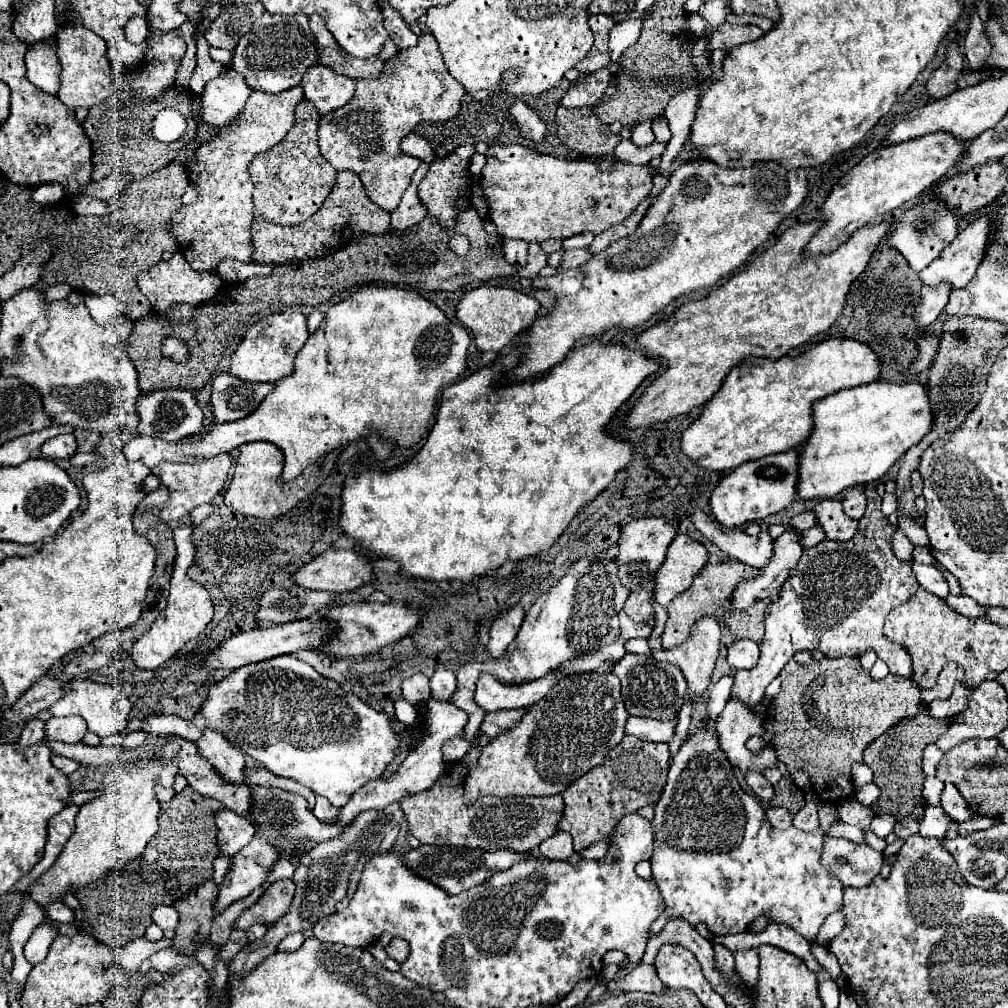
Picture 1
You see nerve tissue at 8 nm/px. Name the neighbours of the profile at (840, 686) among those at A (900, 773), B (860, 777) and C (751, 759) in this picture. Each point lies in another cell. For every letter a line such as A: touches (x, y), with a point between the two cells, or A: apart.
A: touches (887, 731)
B: touches (850, 774)
C: touches (775, 751)

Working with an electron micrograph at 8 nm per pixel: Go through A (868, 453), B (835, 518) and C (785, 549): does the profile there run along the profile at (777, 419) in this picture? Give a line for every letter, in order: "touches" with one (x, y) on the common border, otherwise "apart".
A: touches (828, 396)
B: apart
C: apart

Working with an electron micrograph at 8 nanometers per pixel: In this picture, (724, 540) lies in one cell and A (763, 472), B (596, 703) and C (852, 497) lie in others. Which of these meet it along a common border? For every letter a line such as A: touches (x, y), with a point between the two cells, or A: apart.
A: touches (722, 526)
B: apart
C: apart

